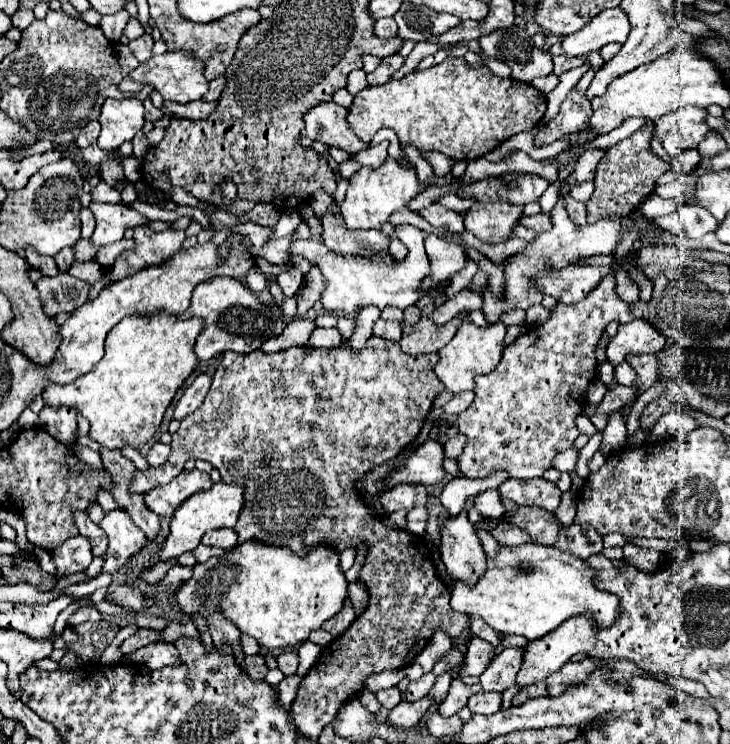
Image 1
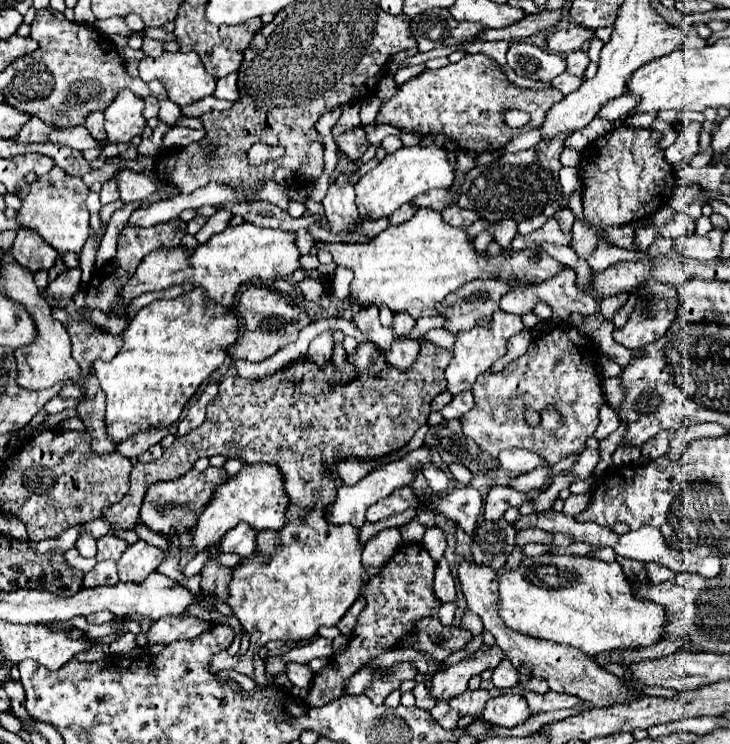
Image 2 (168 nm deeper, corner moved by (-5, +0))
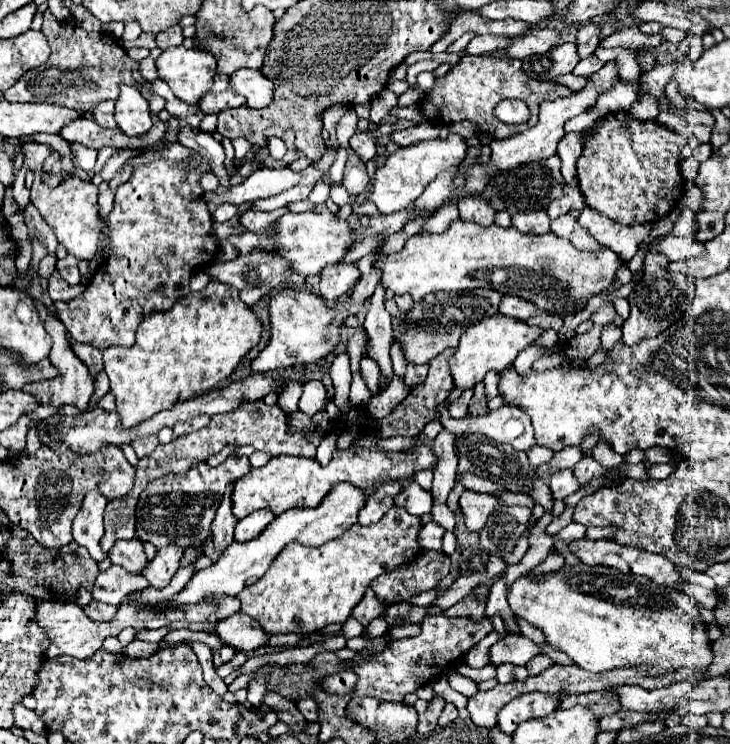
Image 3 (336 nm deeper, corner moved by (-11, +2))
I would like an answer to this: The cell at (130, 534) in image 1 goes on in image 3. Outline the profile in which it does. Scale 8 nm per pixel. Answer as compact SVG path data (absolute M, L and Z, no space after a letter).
M179 546L159 548L155 558L147 560L145 568L141 570L141 576L145 576L149 580L149 586L153 586L153 588L167 586L179 566L181 554L183 554L183 548L179 548Z

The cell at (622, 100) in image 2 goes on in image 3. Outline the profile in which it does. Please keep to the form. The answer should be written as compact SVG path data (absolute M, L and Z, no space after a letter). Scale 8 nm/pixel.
M675 60L671 64L665 64L665 66L655 66L653 70L643 72L641 78L639 78L639 96L641 94L655 96L659 100L659 110L661 112L669 110L667 100L665 100L665 86L671 80L673 70L677 68L677 64L679 64L679 60Z

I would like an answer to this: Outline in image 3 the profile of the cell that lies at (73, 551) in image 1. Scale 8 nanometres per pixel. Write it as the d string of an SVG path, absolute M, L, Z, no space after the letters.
M87 492L83 498L83 506L73 520L73 540L79 546L85 546L93 560L103 560L107 554L99 546L99 538L103 536L103 510L107 498L99 492Z

